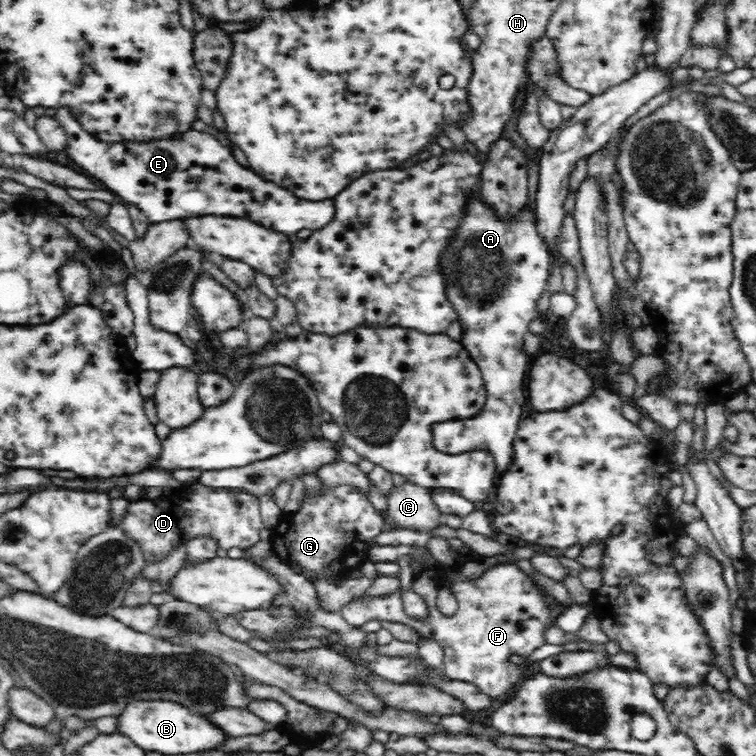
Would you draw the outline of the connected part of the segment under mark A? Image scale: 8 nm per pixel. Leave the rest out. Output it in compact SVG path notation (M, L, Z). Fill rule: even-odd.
M471 192L465 199L460 218L453 228L444 250L440 253L437 265L443 276L444 296L456 311L457 321L462 326L462 346L472 360L479 366L487 393L481 411L472 418L461 421L444 422L432 428L433 444L447 453L459 453L470 449L482 448L492 451L496 461L497 476L511 461L512 440L515 439L518 423L526 397L526 372L529 366L528 354L524 350L524 334L534 318L540 316L538 300L547 286L552 258L537 233L534 225L534 210L528 202L510 216L500 216L496 208L477 192Z

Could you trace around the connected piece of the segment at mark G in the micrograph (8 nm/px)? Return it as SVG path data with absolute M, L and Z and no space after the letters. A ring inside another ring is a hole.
M322 482L320 488L314 488L314 490L308 490L305 487L300 508L291 514L284 513L281 521L271 531L273 552L292 567L294 565L300 567L300 571L303 571L313 584L320 580L339 580L346 577L350 571L358 569L369 560L370 550L376 546L376 536L393 527L388 516L376 510L367 495L368 493L362 487L352 483L330 485Z

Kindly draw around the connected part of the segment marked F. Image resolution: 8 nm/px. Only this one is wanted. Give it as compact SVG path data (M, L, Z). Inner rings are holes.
M456 553L452 566L425 566L419 575L414 574L413 590L428 607L426 618L422 620L409 616L398 597L377 602L362 596L358 601L348 604L341 615L348 625L356 628L370 620L387 620L406 625L416 631L421 639L431 639L442 646L443 673L448 678L473 684L493 698L508 695L525 673L535 670L532 663L516 666L509 658L512 654L527 657L546 643L544 632L549 628L550 611L553 610L551 600L544 588L538 587L529 575L510 562L492 564L476 578L456 578L466 562L468 558ZM442 588L451 590L458 601L458 611L452 617L442 615L437 608L437 595Z

